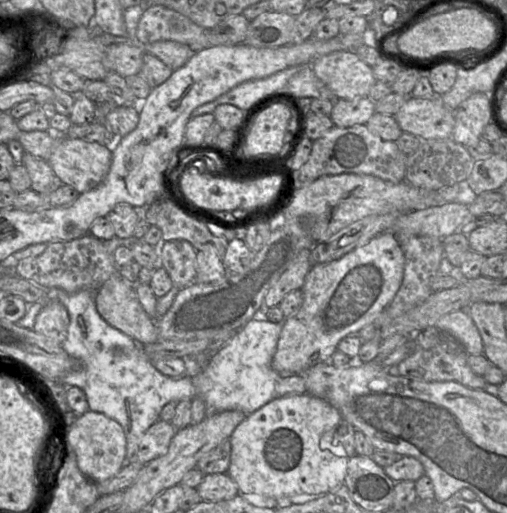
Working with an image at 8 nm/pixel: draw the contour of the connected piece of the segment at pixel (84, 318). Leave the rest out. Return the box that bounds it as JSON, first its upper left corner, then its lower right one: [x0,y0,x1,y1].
[17,288,282,461]

